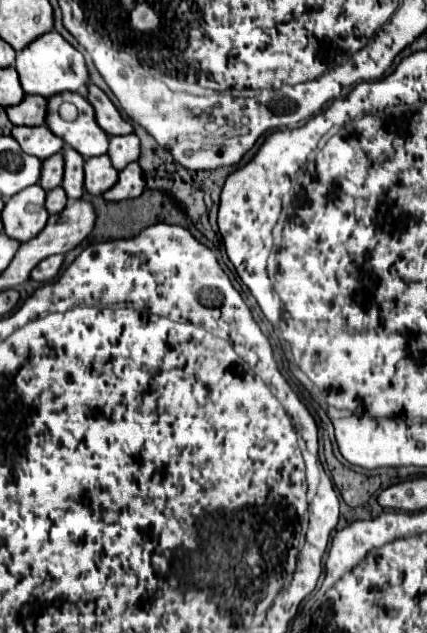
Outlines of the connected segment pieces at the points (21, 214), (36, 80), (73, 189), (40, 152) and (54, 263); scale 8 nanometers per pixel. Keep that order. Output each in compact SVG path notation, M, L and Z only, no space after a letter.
M31 186L11 196L1 212L7 236L13 236L19 242L37 236L45 228L47 218L49 214L45 210L45 190L41 186Z
M51 30L35 38L31 44L27 44L21 52L17 52L15 60L15 70L19 74L21 86L25 94L41 94L41 96L51 96L57 92L85 92L87 86L87 68L81 52L77 52L59 32Z
M65 148L63 158L65 174L61 186L71 200L79 200L83 196L83 156L79 156L79 152L75 152L73 148Z
M13 126L11 136L19 142L25 154L45 160L63 148L63 140L47 126Z
M55 254L55 256L49 256L45 260L41 260L33 272L31 272L31 278L37 280L37 282L49 282L57 276L59 268L61 268L61 262L63 262L63 256L61 254Z

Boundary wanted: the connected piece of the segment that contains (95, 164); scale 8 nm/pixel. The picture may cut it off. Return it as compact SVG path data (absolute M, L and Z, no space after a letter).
M91 156L85 160L85 190L91 196L101 196L117 182L117 174L109 156Z

